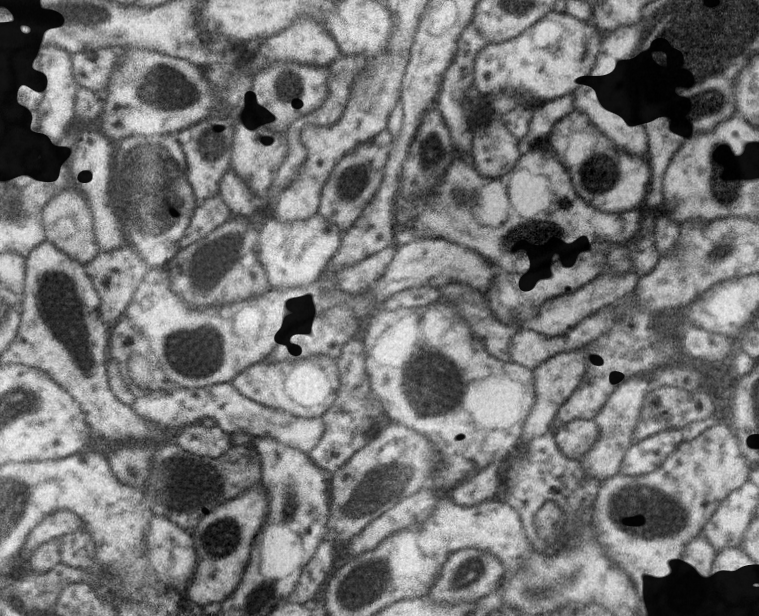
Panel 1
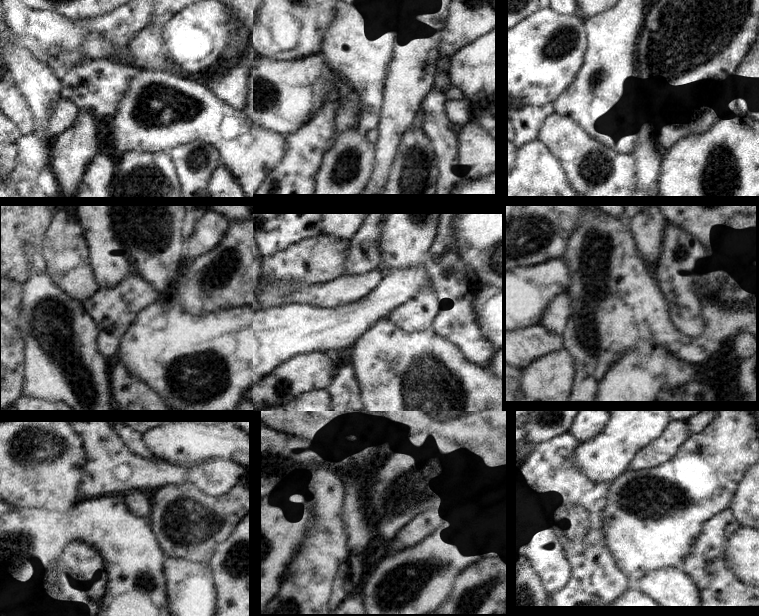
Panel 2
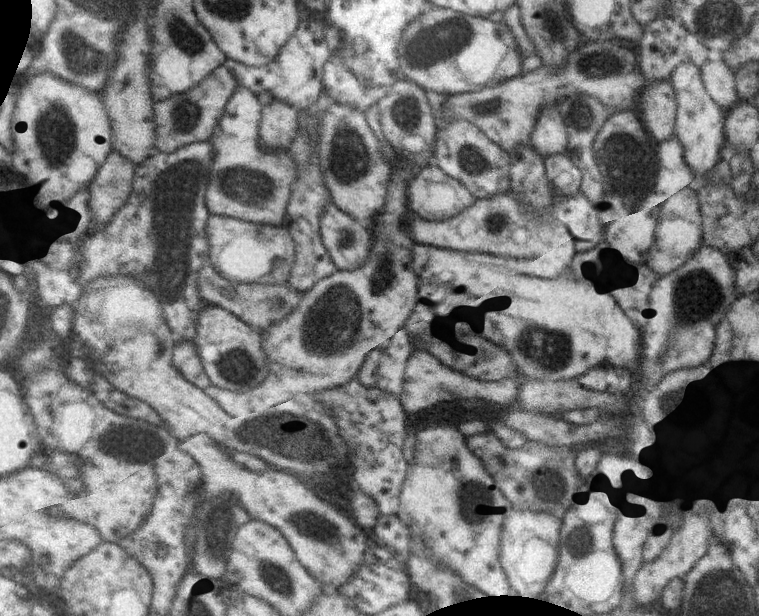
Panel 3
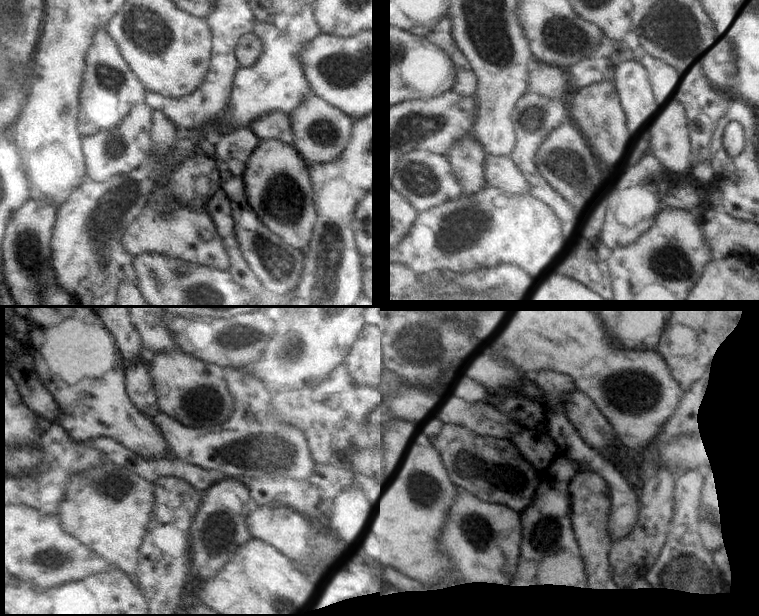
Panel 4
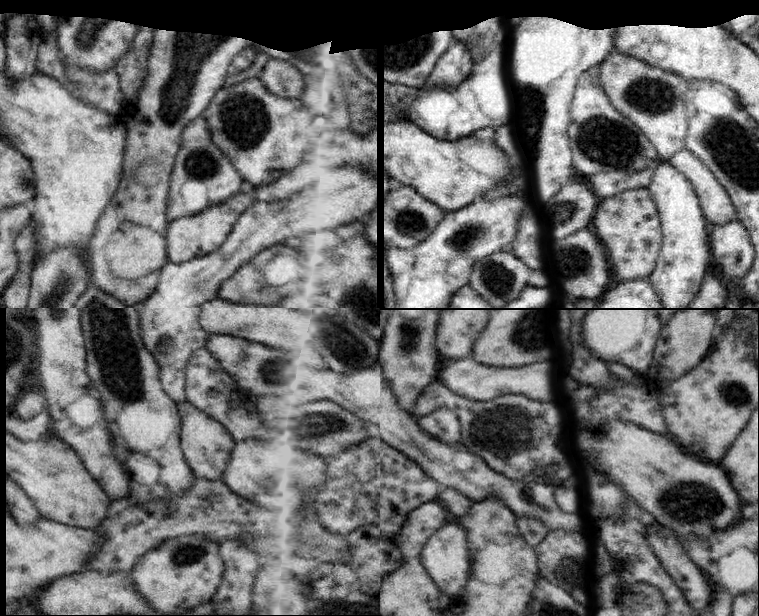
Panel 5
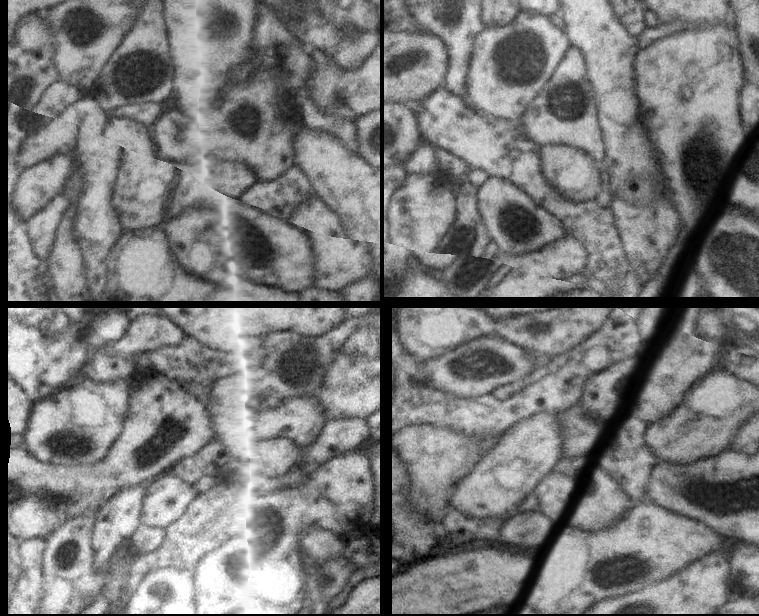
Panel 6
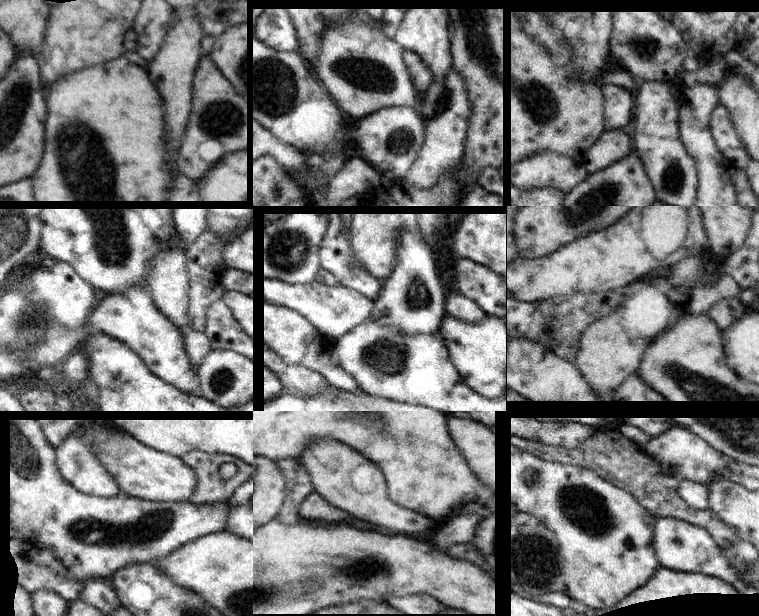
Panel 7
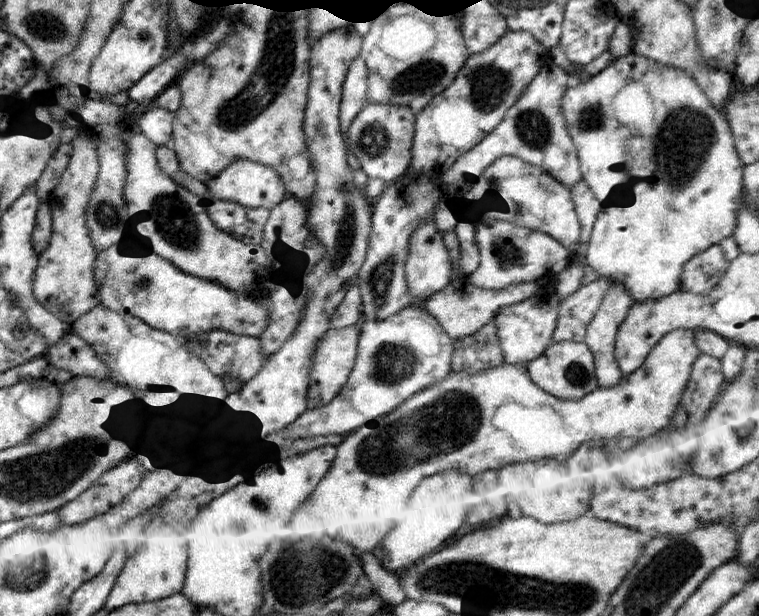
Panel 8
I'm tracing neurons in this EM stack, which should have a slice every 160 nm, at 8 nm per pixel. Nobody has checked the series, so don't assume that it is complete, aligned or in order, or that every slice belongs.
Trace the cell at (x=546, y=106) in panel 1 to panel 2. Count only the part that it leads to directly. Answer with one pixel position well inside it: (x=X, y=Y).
(x=528, y=122)

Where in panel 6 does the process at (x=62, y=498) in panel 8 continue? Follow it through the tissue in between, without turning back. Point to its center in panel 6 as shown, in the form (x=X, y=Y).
(x=168, y=422)

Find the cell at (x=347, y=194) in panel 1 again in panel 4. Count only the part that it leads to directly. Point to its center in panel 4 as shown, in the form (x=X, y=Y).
(x=318, y=132)

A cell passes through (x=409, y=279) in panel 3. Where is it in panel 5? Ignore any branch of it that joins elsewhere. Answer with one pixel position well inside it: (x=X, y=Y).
(x=426, y=276)

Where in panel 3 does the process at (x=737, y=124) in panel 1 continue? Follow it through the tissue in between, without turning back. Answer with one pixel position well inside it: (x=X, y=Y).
(x=59, y=135)

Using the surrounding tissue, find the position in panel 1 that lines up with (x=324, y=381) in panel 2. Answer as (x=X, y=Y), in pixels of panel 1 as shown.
(x=320, y=356)

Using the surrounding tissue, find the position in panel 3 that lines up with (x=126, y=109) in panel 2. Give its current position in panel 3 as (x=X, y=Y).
(x=646, y=73)

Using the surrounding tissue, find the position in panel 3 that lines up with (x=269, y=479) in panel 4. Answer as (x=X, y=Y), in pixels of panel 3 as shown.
(x=284, y=462)

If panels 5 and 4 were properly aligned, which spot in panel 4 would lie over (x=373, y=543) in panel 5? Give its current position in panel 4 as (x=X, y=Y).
(x=311, y=453)

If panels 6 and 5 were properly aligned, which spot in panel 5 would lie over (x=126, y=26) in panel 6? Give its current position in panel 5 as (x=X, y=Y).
(x=626, y=94)

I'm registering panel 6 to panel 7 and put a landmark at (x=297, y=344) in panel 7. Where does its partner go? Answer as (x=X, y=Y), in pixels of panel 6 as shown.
(x=553, y=343)

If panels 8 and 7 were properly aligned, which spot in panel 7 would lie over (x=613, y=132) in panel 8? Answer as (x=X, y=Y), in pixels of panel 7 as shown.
(x=155, y=133)

